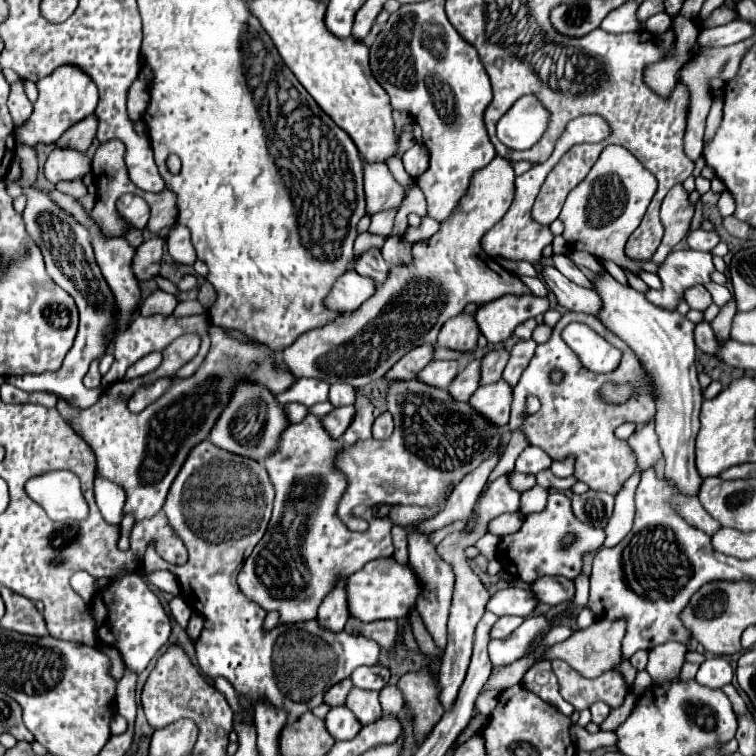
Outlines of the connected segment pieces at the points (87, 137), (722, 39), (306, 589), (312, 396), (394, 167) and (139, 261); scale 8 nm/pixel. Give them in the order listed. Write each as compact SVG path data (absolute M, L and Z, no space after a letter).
M90 115L86 119L82 119L80 123L76 123L74 127L70 127L70 131L66 131L66 135L62 135L56 143L56 147L60 149L76 149L76 151L86 151L92 145L92 139L96 137L96 117Z
M736 19L724 27L714 27L714 29L702 31L698 35L698 47L708 49L708 47L732 45L732 43L738 43L738 41L750 37L752 33L754 33L754 29L748 23L742 23L740 19Z
M306 415L300 423L290 423L278 441L278 447L272 455L264 459L266 469L270 473L270 481L276 487L276 499L274 499L274 511L272 519L268 523L268 529L260 543L254 547L252 555L244 561L240 573L238 573L238 587L240 591L258 603L264 611L278 611L280 623L304 623L310 619L316 619L318 607L324 601L324 597L336 587L336 583L356 571L360 571L366 563L390 557L394 553L390 529L392 523L388 519L380 519L368 511L360 511L360 517L368 521L368 529L364 533L350 531L336 515L338 495L346 489L346 479L334 471L334 455L338 453L338 447L342 447L342 441L326 437L326 429L322 427L320 419L314 415Z
M298 379L294 383L294 387L290 387L290 391L284 391L278 397L278 401L282 405L296 401L296 403L310 407L314 403L328 401L328 389L330 389L328 383L322 383L322 381L316 381L316 379Z
M396 156L390 157L390 159L386 162L386 165L388 166L393 177L404 189L414 183L414 179L405 171L403 162L400 158Z
M150 239L136 249L136 255L132 259L132 271L138 281L150 281L158 275L164 247L164 239Z

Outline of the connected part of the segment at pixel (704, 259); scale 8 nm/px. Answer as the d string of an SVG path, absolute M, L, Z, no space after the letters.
M694 249L672 251L658 269L658 277L662 279L664 287L660 291L650 289L646 293L646 299L658 307L676 309L678 299L684 295L684 289L708 283L712 271L714 263L710 253Z

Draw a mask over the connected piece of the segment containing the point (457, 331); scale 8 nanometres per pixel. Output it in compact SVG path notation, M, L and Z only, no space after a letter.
M456 315L448 319L438 335L438 345L452 351L474 351L480 331L472 315Z

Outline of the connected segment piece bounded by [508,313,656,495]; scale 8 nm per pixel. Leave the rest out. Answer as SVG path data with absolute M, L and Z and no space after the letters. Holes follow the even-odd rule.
M566 313L552 329L552 337L546 343L536 347L536 353L534 353L530 365L524 369L520 383L514 387L512 413L510 413L508 427L510 427L510 431L514 431L516 427L522 429L528 443L538 445L552 459L564 459L568 455L574 455L576 457L576 473L574 475L580 481L590 485L590 489L618 495L618 491L622 489L622 485L634 473L636 467L634 467L634 455L630 455L630 447L626 447L626 441L620 441L614 437L614 429L622 423L636 423L636 427L652 423L654 415L656 415L656 407L654 407L654 401L650 399L650 395L646 395L644 391L640 391L638 397L632 397L626 405L608 407L608 403L602 403L602 399L598 399L598 391L600 391L602 383L606 383L606 381L634 383L634 381L638 381L640 373L642 373L642 369L640 369L640 363L638 363L638 357L634 355L634 351L630 347L626 347L626 343L622 339L618 339L614 333L606 331L606 327L596 317L586 315L586 313ZM572 321L586 323L598 335L602 335L608 343L612 343L614 347L618 347L622 351L622 361L614 371L592 373L590 369L586 369L580 363L578 355L574 351L570 351L570 347L560 337L562 329ZM552 369L564 371L564 379L560 385L550 383L548 377L550 377ZM526 395L536 395L540 399L542 407L538 413L528 415L524 419L522 413L524 413Z

